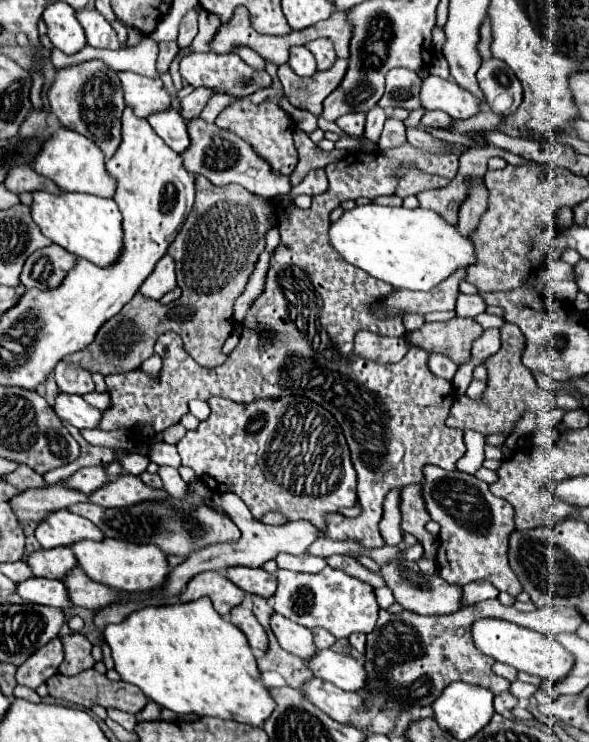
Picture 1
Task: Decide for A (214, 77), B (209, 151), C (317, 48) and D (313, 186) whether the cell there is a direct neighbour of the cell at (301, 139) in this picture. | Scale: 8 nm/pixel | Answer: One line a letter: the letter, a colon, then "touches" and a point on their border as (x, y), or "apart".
A: apart
B: touches (290, 181)
C: apart
D: touches (308, 173)

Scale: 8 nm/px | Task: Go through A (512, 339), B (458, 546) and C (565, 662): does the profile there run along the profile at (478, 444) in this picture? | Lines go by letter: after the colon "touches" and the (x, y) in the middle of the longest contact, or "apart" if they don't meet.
A: touches (476, 432)
B: touches (464, 471)
C: apart

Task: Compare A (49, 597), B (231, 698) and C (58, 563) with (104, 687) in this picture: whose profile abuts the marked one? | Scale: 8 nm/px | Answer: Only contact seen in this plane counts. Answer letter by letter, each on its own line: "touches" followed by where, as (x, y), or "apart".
A: apart
B: touches (136, 686)
C: apart

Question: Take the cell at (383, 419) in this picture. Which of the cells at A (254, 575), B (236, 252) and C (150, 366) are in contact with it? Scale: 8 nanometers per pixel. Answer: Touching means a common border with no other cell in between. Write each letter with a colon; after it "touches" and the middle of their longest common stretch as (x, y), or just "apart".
A: apart
B: touches (187, 350)
C: touches (160, 371)

